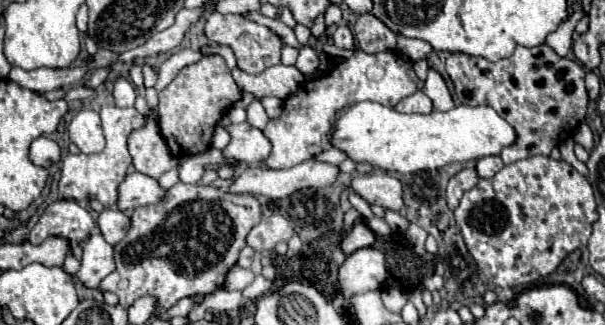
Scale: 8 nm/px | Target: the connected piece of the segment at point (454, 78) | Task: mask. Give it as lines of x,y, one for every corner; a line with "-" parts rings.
545,44
535,48
519,46
511,58
497,62
457,52
447,58
445,70
461,104
491,106
515,128
517,140
511,146
505,146
499,154
505,164
513,164
535,154
549,156
555,146
575,134
587,112
589,98
583,84
583,66
575,60
557,56

